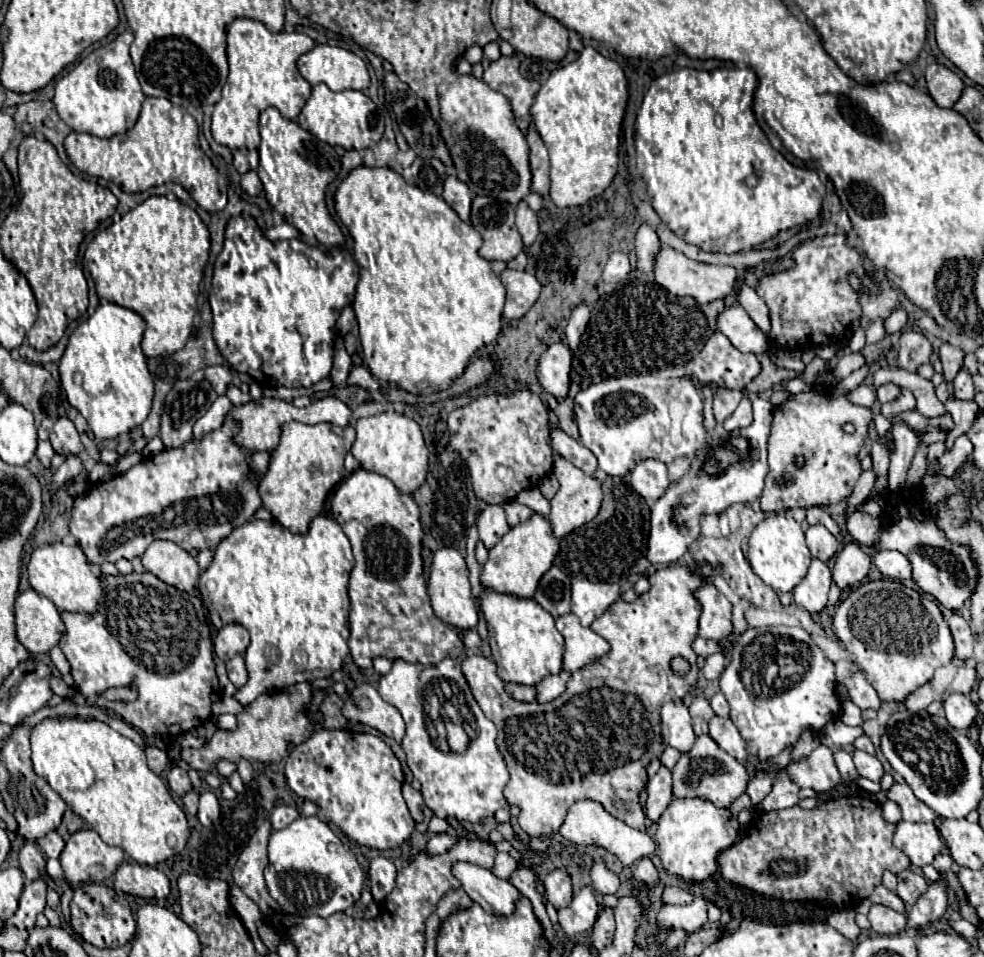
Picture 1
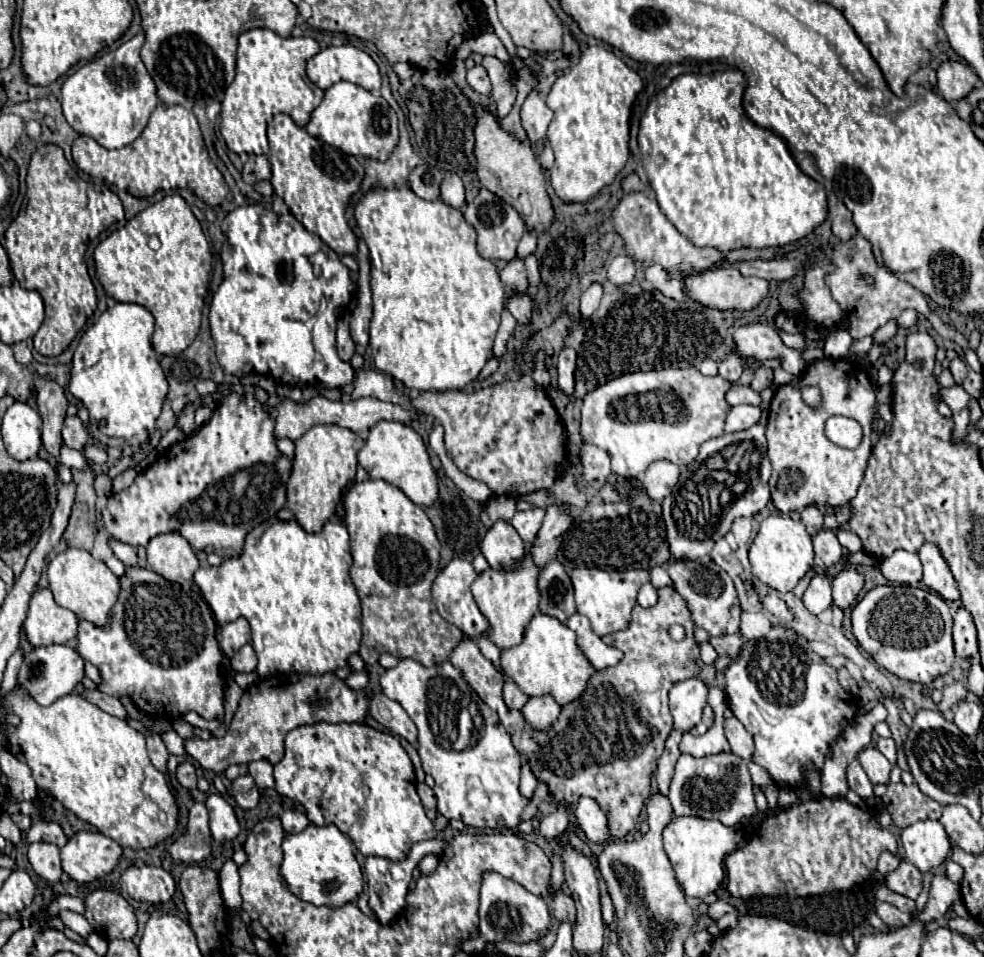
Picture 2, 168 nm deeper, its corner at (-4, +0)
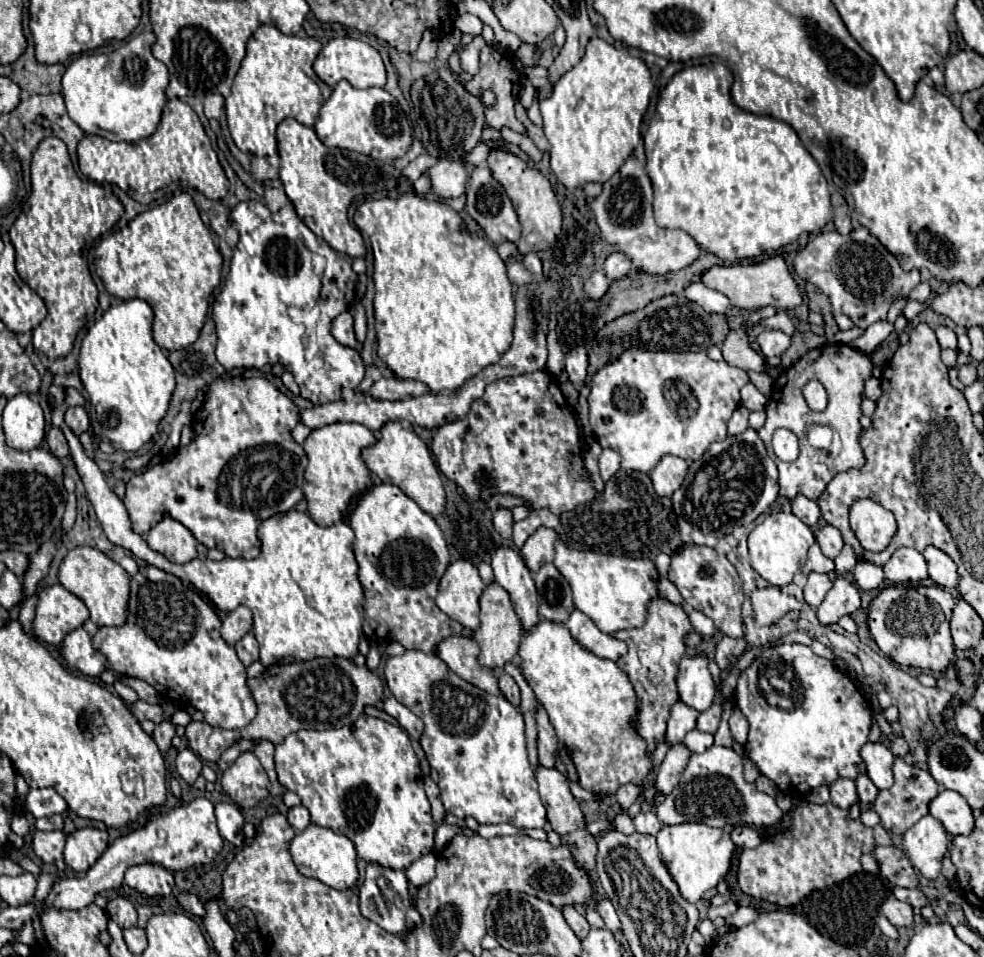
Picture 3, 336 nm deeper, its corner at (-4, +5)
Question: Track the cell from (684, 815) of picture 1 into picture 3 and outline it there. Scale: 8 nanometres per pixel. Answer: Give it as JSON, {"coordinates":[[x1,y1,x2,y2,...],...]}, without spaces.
{"coordinates":[[703,823,665,825,657,833,657,847,671,877,679,885,681,895,691,903,697,903,705,891,717,887,717,883,727,875,735,851,735,843,725,829,715,829]]}

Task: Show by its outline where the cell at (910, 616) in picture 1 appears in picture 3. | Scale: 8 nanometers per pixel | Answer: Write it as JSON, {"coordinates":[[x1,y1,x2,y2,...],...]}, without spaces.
{"coordinates":[[891,585,879,591,879,595,869,603,869,613,867,613,867,627,877,643,877,647,891,657,897,665,901,667,915,667,921,671,943,671,953,663,955,657,955,647,953,639,949,633,949,619,951,619,951,609,955,605,955,599,951,593,943,587,931,585,931,587,901,587,901,585]]}

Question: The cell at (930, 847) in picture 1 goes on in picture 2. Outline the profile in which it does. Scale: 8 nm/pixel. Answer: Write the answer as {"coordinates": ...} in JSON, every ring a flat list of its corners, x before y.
{"coordinates":[[923,820,907,826,901,832,901,846,907,856,905,860,915,864,921,872,941,866,951,850,945,828,935,820]]}

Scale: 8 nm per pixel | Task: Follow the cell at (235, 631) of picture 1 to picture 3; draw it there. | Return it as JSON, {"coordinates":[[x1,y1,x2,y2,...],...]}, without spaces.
{"coordinates":[[241,605,237,607,235,611,227,613,227,617,223,619,223,625,221,625,221,637,225,639,227,645,235,645,243,635,247,635,251,631,251,625,253,625,253,617,251,617,251,611]]}

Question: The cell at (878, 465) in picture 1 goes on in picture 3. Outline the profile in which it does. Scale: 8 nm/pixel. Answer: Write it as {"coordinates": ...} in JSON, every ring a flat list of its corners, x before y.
{"coordinates":[[871,377,871,379,865,381,865,397,871,399,871,401,879,401,879,397,881,397,881,383,879,383,879,379]]}

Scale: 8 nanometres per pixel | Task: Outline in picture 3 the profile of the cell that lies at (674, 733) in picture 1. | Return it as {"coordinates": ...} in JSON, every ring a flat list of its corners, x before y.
{"coordinates":[[683,657,677,675,679,699,691,709,703,713,715,697,715,683,707,669,707,657]]}

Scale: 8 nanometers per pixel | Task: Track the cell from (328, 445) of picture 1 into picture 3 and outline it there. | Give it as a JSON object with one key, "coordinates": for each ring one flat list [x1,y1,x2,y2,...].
{"coordinates":[[359,423,325,425,313,429,311,435,305,439,303,449,309,457,309,465,305,469,303,495,307,501,307,513,317,525,333,525,335,521,339,521,351,497,371,487,369,469,361,459,361,449,371,443,375,443,373,431,369,431]]}

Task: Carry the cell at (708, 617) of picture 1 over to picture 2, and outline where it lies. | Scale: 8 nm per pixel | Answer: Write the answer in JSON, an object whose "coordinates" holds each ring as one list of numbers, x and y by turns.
{"coordinates":[[705,560,705,562,673,562,667,568,673,588,683,596,691,610,693,624,697,628,703,628,709,636,723,636,723,634,737,634,739,632,739,616,741,616,741,606,737,600,737,592,733,586,733,580,729,574,719,568,715,562]]}

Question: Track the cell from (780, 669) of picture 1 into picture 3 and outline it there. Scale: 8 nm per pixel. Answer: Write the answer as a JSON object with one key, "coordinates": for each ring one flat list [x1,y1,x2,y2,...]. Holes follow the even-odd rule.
{"coordinates":[[799,643,767,647,739,675,735,707,749,721,745,753,785,795,805,795,819,785,839,777,855,779,865,771,859,749,869,741,869,703,845,671,815,655,811,647],[761,675,773,685,775,697,759,687]]}

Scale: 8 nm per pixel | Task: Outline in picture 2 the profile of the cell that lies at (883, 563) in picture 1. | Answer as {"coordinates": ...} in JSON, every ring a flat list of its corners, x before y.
{"coordinates":[[895,550,891,558,879,564,883,576,893,584,917,586,921,582,921,562,919,556,905,550]]}

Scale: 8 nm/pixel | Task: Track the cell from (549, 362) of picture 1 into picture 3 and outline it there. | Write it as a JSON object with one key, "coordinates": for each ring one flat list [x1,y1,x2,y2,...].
{"coordinates":[[583,347,571,349,565,355,565,369,567,369,569,381,575,385,575,389,581,389,585,375,587,375,587,351]]}

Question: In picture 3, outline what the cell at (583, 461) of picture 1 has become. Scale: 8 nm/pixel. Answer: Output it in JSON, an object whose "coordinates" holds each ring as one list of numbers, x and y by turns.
{"coordinates":[[603,449,599,455,599,473,603,481,609,481,619,469,619,453,613,449]]}

